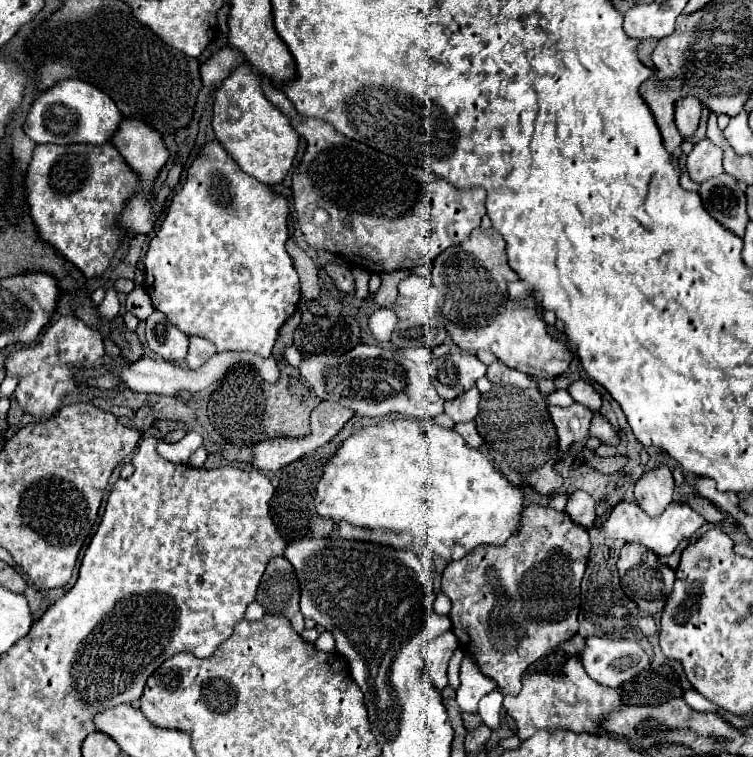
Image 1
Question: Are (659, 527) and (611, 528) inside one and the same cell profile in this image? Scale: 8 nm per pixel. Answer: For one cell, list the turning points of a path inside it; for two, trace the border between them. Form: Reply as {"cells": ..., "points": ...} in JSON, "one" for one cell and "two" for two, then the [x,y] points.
{"cells":"one","points":[[637,530]]}

